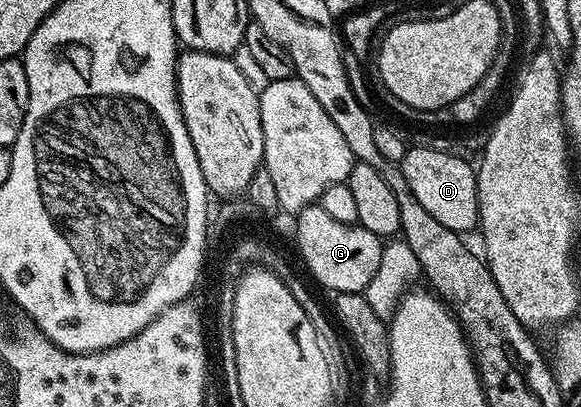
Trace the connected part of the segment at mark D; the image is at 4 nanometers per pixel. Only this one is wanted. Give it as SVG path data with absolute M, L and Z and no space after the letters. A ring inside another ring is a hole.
M411 147L404 155L401 166L413 195L425 207L425 211L429 211L442 226L451 228L457 234L467 235L470 229L474 230L479 224L476 166L459 156L430 147Z

